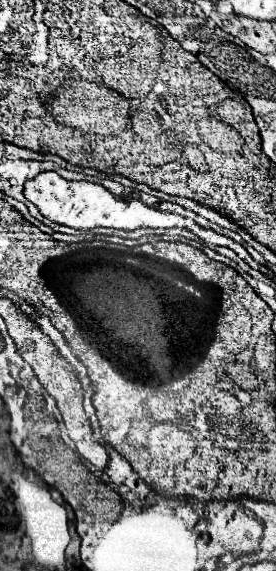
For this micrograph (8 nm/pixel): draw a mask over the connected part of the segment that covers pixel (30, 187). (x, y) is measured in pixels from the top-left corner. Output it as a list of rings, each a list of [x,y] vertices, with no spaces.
[[[41,172],[39,176],[31,178],[25,182],[25,190],[23,190],[25,198],[37,206],[37,210],[41,212],[41,216],[45,216],[51,222],[69,226],[73,230],[79,232],[87,232],[99,226],[105,228],[115,228],[115,230],[137,230],[137,228],[185,228],[189,232],[193,232],[197,238],[201,238],[207,244],[213,246],[227,246],[231,248],[241,260],[245,260],[249,256],[249,252],[233,242],[229,236],[217,234],[213,230],[201,228],[197,222],[177,216],[177,214],[169,214],[169,212],[161,212],[157,208],[151,208],[139,200],[123,200],[123,198],[115,198],[113,194],[109,194],[103,186],[99,184],[91,184],[91,182],[69,182],[65,178],[61,178],[57,172]]]

